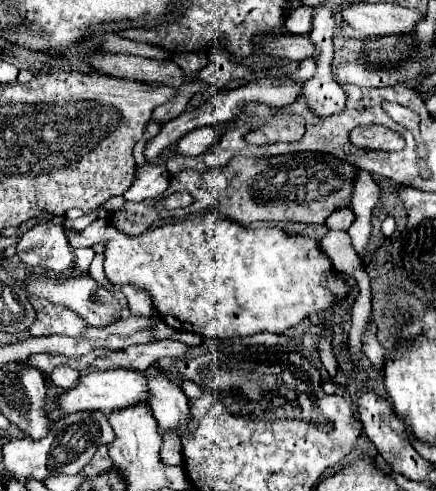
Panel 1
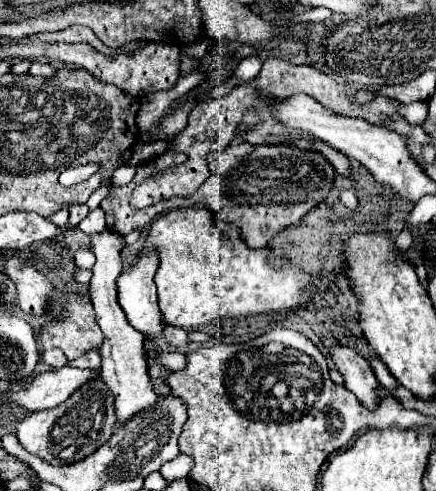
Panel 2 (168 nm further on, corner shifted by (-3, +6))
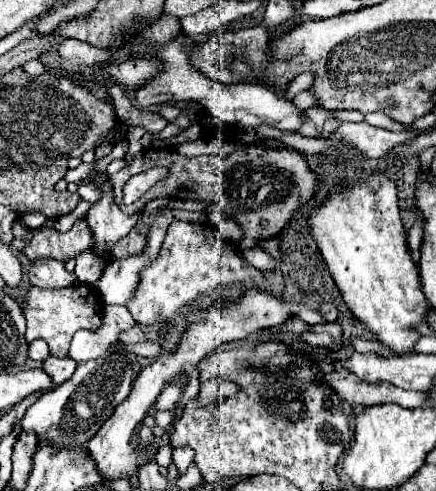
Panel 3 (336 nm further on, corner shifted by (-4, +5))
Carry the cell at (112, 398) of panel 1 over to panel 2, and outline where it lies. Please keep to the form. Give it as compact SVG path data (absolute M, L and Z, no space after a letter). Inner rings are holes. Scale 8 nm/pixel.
M65 366L61 370L43 372L37 378L33 378L25 388L15 390L7 398L21 404L23 408L35 412L35 410L51 410L59 404L63 404L75 390L85 386L87 382L95 380L95 370L81 370Z

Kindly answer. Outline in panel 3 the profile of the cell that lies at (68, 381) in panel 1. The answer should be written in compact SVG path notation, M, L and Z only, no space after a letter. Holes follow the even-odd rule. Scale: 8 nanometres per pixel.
M36 339L34 343L28 343L28 357L34 359L34 361L44 361L44 359L48 359L50 353L48 353L46 343L44 343L42 339Z

